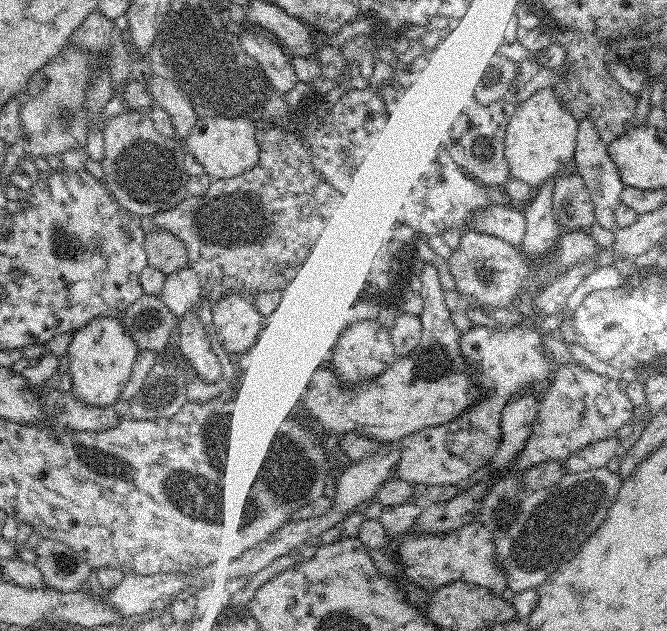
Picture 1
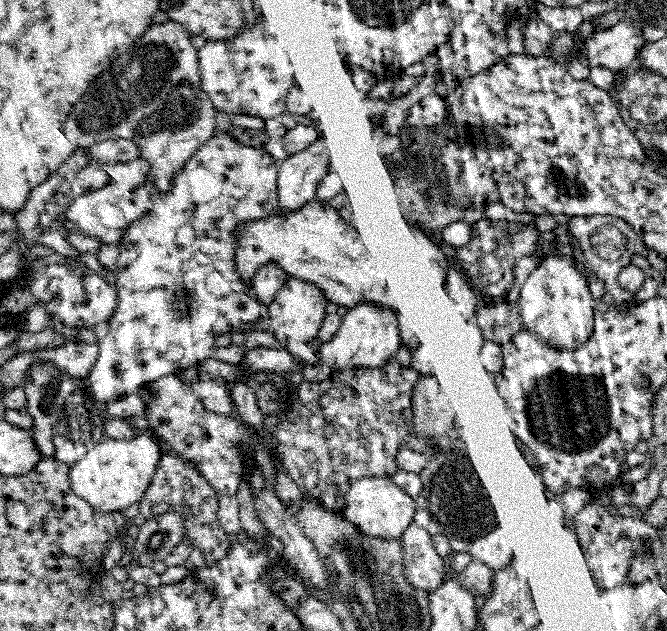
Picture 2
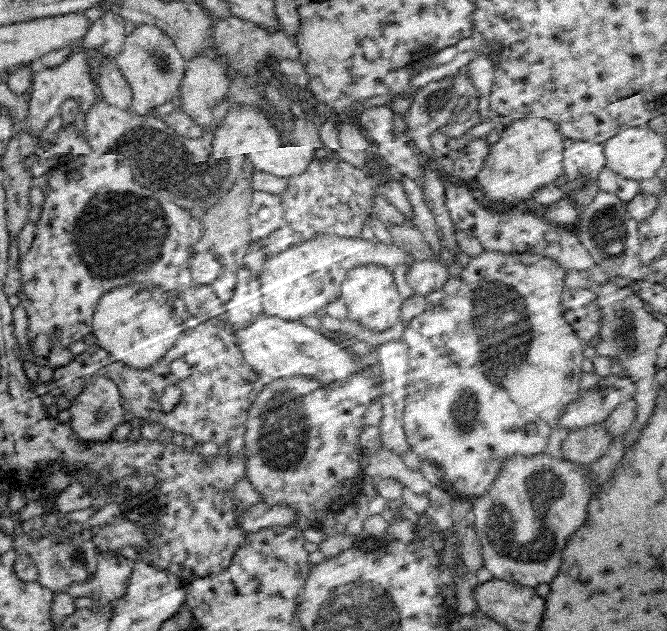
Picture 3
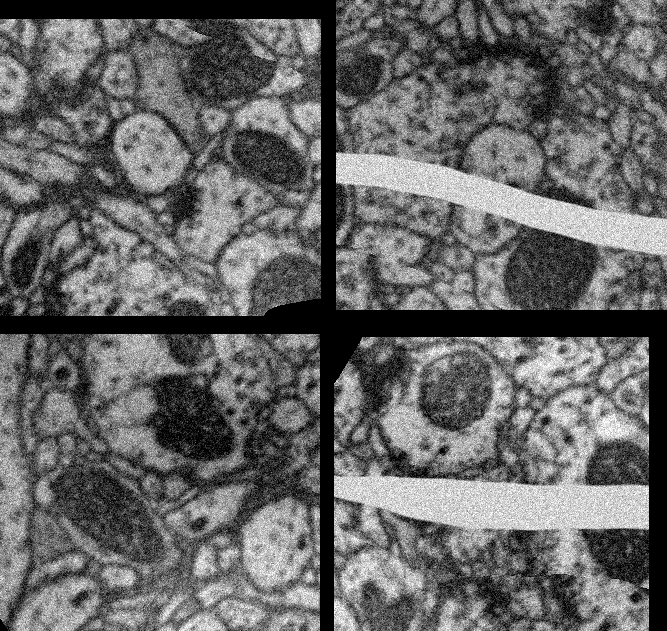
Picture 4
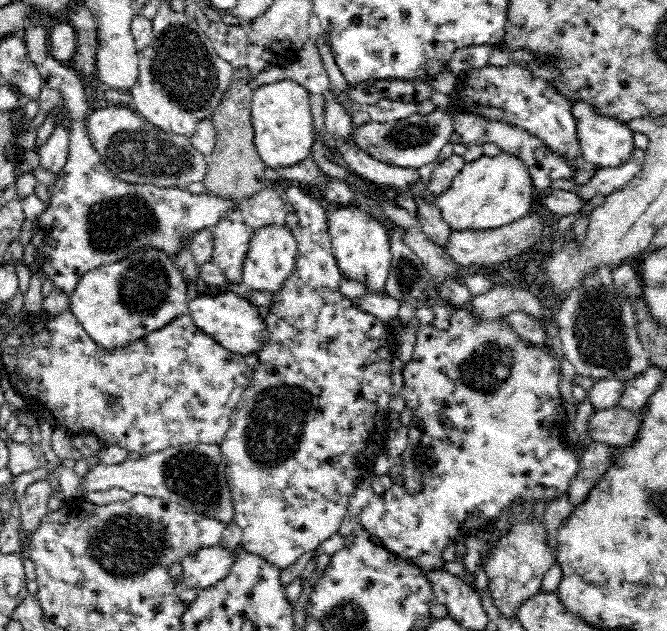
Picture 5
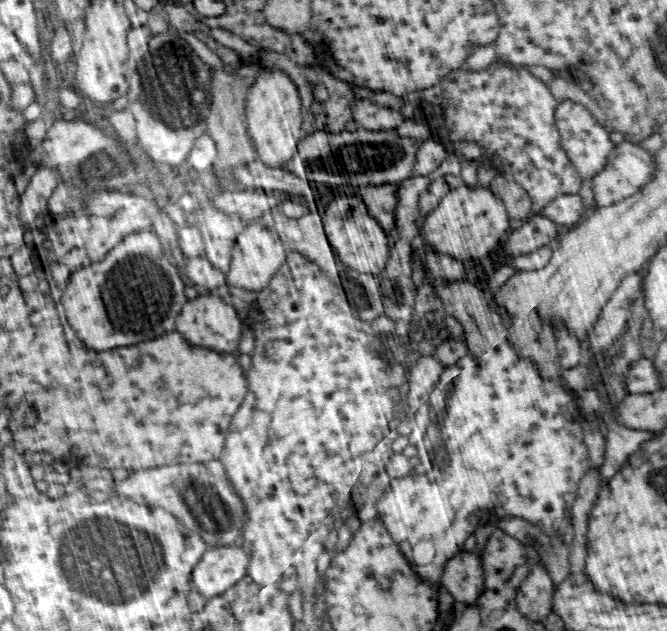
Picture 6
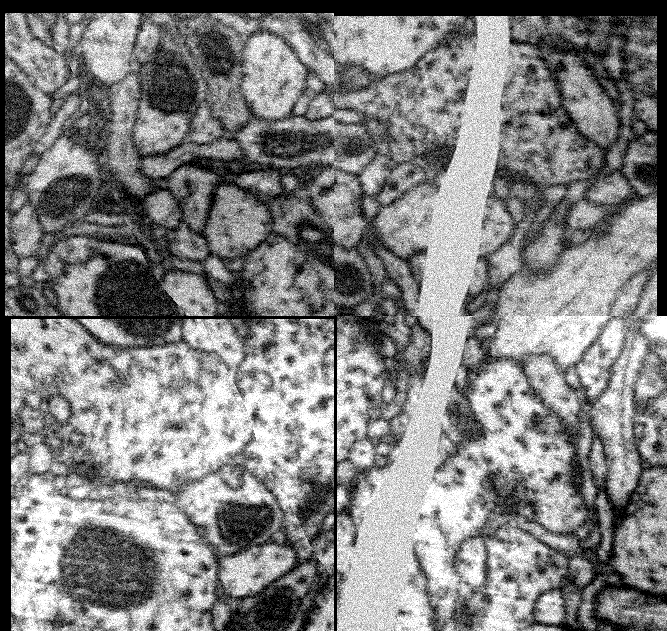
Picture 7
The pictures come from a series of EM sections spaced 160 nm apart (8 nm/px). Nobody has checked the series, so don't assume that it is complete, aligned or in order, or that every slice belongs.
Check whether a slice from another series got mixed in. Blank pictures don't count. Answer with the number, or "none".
none

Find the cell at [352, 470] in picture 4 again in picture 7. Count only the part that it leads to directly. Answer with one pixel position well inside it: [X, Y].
[471, 559]

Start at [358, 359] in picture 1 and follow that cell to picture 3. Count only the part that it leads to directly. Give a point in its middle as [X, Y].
[371, 293]

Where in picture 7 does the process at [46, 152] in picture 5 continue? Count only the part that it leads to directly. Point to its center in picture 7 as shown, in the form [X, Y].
[25, 234]

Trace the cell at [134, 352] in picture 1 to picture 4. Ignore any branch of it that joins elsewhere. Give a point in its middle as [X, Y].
[500, 170]

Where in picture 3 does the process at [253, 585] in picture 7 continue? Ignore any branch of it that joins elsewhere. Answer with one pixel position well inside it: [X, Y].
[154, 597]

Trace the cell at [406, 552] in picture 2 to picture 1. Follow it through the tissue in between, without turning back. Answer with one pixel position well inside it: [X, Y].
[178, 104]

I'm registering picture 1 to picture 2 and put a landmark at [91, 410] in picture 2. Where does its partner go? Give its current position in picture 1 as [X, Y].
[562, 216]

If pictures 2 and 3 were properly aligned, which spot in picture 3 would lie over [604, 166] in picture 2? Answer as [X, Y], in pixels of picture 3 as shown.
[108, 489]

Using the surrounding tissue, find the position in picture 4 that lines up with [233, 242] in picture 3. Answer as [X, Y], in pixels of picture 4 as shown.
[137, 28]

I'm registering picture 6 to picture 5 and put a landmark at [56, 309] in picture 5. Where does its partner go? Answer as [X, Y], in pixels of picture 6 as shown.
[45, 321]

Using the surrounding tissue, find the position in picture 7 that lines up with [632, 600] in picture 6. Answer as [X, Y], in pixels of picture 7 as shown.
[644, 599]

